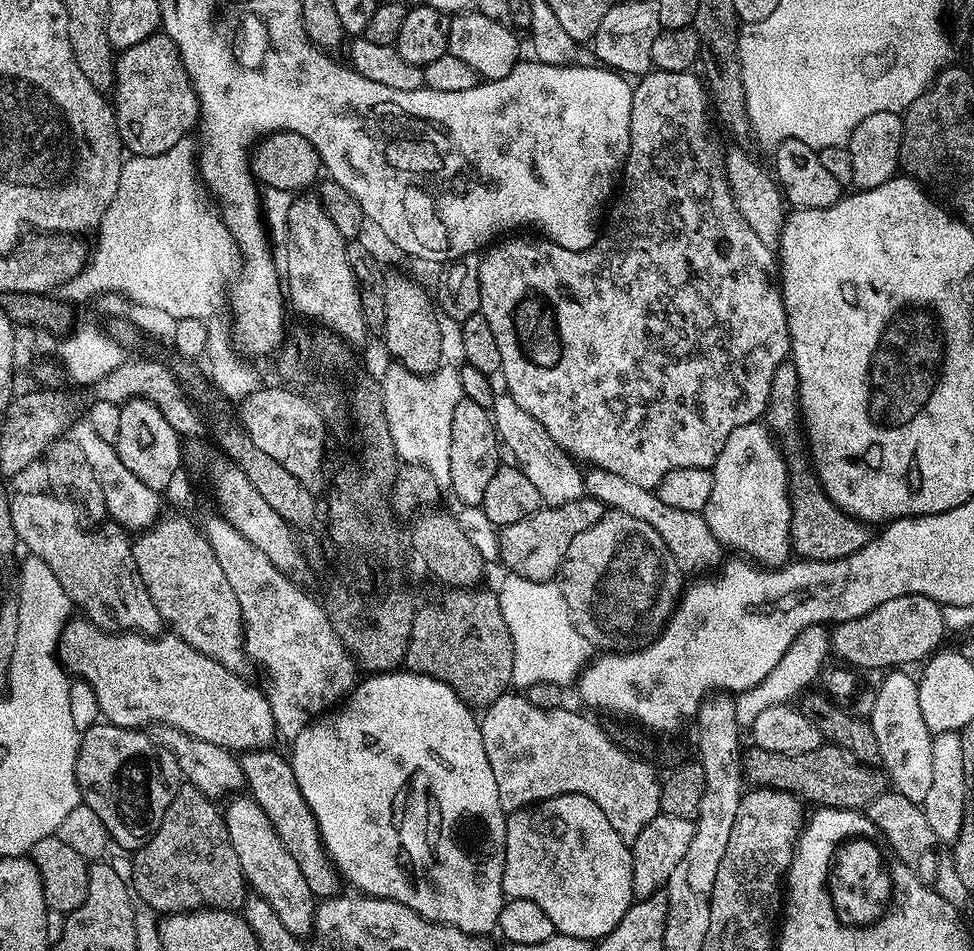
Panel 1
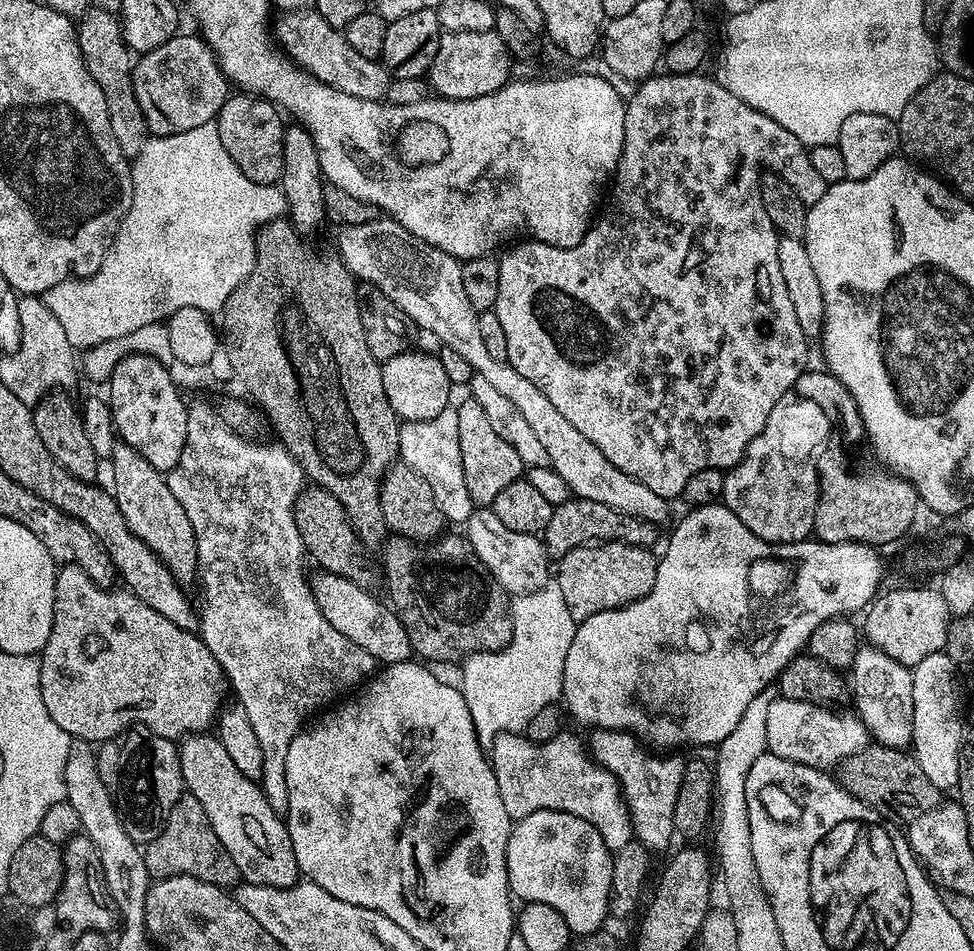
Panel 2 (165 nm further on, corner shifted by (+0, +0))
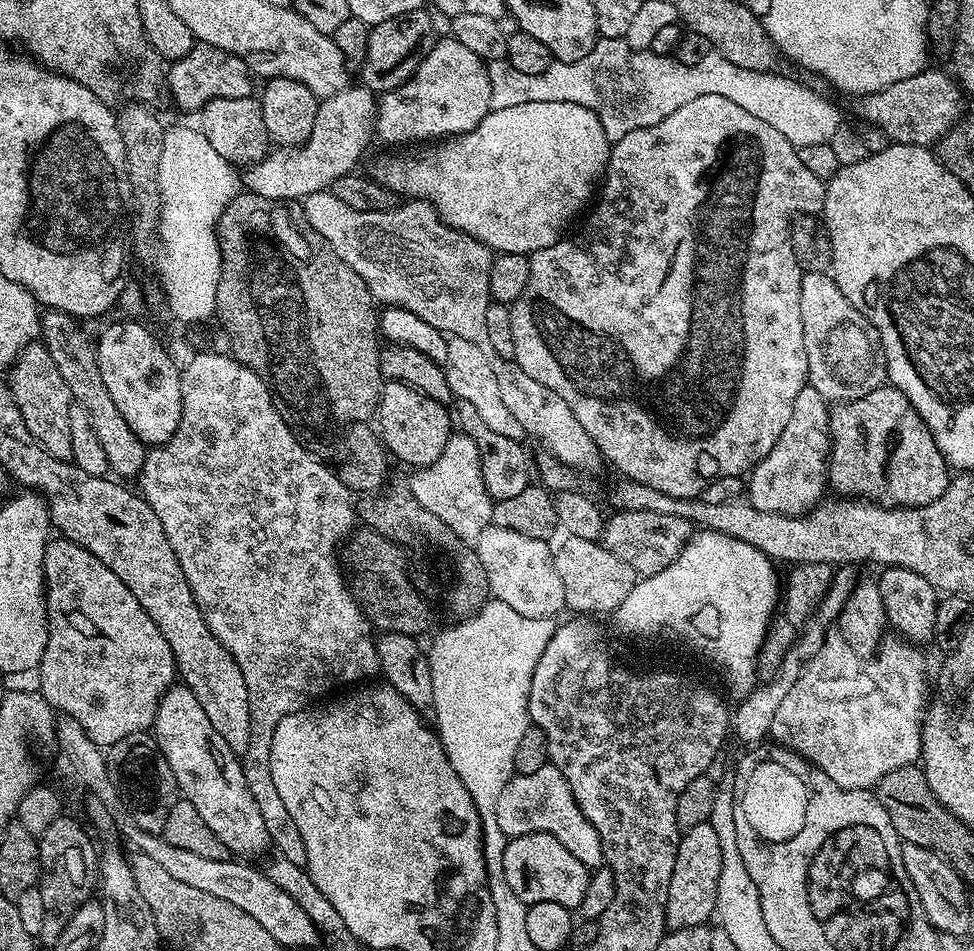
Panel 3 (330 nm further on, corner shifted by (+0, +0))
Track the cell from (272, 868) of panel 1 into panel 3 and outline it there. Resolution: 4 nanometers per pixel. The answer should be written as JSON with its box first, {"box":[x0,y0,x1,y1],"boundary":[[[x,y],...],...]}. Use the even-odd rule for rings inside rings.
{"box":[154,686,272,858],"boundary":[[[173,686],[162,698],[156,711],[154,725],[156,745],[162,750],[170,770],[174,770],[179,795],[198,809],[198,815],[226,842],[229,853],[236,858],[252,858],[269,851],[272,839],[266,830],[266,822],[246,786],[246,774],[241,757],[226,746],[222,734],[214,730],[206,710],[189,688]]]}

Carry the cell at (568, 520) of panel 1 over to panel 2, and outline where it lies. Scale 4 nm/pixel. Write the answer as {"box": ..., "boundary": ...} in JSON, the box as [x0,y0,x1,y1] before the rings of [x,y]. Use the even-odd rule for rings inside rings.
{"box":[542,498,658,558],"boundary":[[[569,498],[564,504],[553,507],[552,517],[548,525],[544,527],[542,539],[549,557],[559,558],[570,554],[570,550],[581,548],[584,544],[597,542],[633,544],[639,548],[651,549],[652,543],[656,540],[656,532],[658,532],[657,525],[646,522],[642,518],[634,518],[630,514],[622,514],[614,510],[614,506]]]}

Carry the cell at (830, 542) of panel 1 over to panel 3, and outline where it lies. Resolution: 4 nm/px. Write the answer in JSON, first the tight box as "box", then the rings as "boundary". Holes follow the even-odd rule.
{"box":[828,386,950,508],"boundary":[[[885,386],[857,400],[833,403],[828,414],[828,435],[828,483],[837,497],[913,508],[946,494],[950,483],[946,458],[902,390]]]}

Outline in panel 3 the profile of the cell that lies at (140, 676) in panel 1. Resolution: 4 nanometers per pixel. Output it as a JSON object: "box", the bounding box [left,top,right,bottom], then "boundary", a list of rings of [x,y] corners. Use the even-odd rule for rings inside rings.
{"box":[38,539,178,750],"boundary":[[[49,539],[44,548],[44,582],[48,602],[48,641],[38,669],[40,695],[52,705],[57,713],[72,716],[74,722],[78,722],[78,726],[82,726],[82,730],[86,730],[88,737],[100,745],[101,749],[107,750],[114,742],[122,742],[122,738],[130,738],[130,734],[148,732],[156,723],[156,711],[162,698],[178,680],[170,642],[166,642],[166,638],[162,638],[162,630],[158,630],[158,626],[154,626],[154,618],[150,618],[150,614],[146,614],[146,610],[142,610],[142,602],[138,602],[138,598],[134,598],[134,594],[130,594],[126,582],[122,582],[122,578],[118,578],[118,574],[114,574],[114,570],[110,570],[110,566],[98,562],[98,558],[94,558],[94,554],[90,554],[90,550],[86,550],[72,540]]]}

